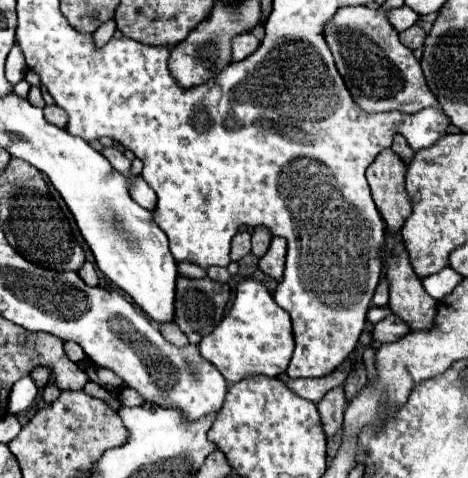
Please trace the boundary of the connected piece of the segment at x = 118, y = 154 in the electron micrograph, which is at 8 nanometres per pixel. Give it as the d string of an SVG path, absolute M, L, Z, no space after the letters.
M104 147L102 153L106 155L106 159L116 167L120 169L120 173L128 173L130 171L130 161L124 157L122 151L118 151L116 147Z

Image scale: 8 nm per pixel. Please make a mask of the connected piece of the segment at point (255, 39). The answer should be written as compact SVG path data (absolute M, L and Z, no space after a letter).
M242 33L236 35L236 41L232 41L232 51L234 51L234 61L242 61L248 55L252 55L258 45L260 45L260 37L256 33Z

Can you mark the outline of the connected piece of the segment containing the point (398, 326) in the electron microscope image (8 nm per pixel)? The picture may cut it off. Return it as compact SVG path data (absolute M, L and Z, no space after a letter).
M390 313L386 319L376 323L374 341L378 341L378 343L392 343L392 341L398 341L400 337L404 337L408 331L410 331L408 325L404 325L404 321L398 319L398 315Z

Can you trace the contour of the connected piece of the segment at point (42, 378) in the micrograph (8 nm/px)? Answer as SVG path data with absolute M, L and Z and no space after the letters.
M38 367L38 369L34 369L30 375L32 375L32 379L36 381L38 389L44 389L44 385L50 381L50 369L48 369L48 367Z

